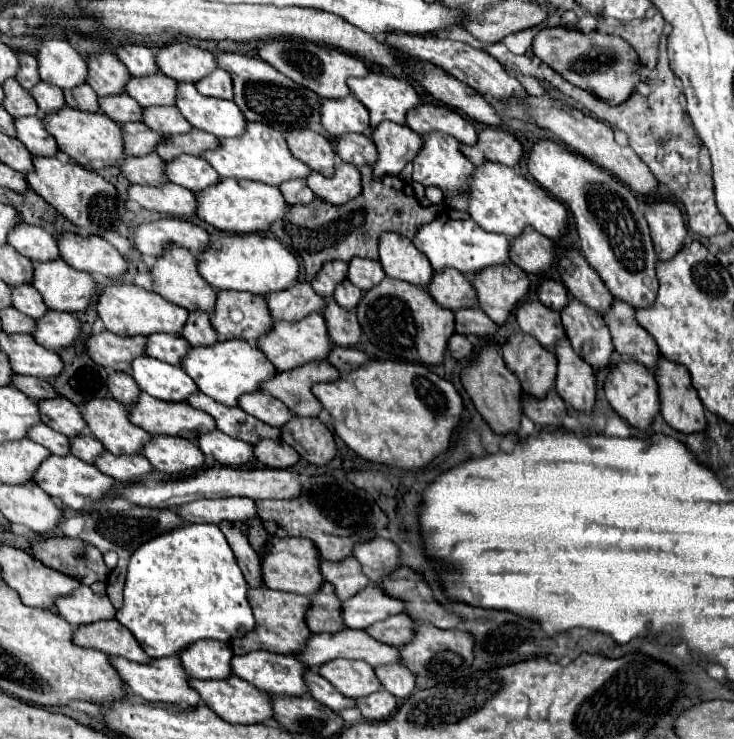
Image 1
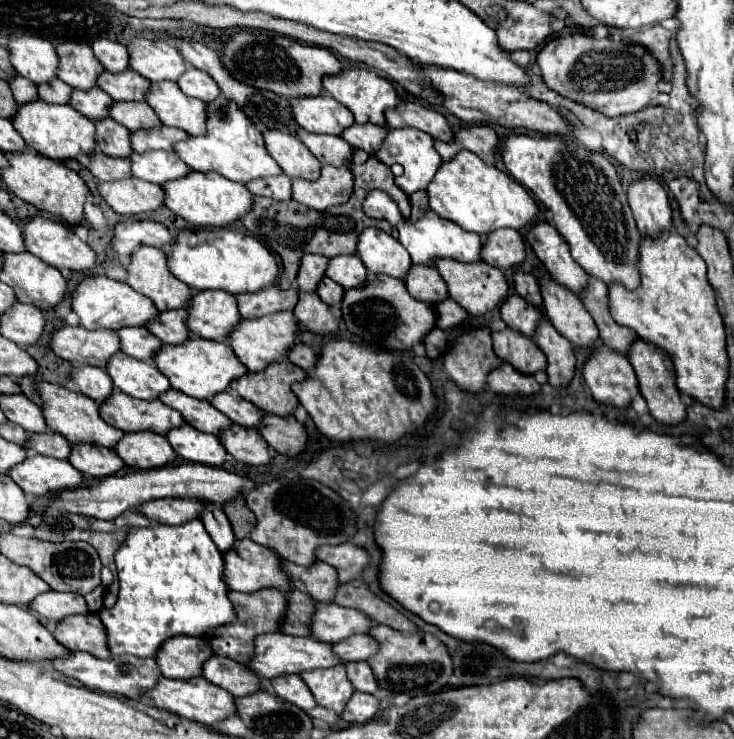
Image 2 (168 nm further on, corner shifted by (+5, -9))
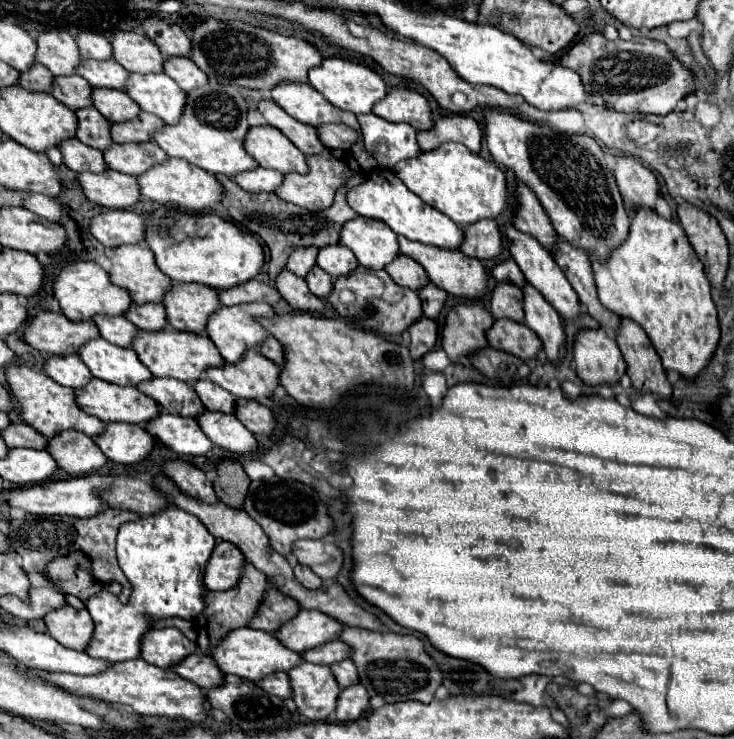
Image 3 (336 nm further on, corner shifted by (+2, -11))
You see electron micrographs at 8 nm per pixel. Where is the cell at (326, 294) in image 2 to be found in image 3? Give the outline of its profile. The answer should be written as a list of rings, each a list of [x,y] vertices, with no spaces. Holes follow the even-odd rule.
[[[317,266],[313,268],[313,272],[309,272],[305,282],[307,282],[309,290],[319,298],[327,298],[333,292],[333,278]]]

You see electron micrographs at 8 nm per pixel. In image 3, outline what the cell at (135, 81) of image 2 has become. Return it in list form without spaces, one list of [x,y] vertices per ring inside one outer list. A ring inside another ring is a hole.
[[[83,60],[81,68],[77,68],[77,74],[83,76],[93,88],[115,88],[115,90],[123,90],[131,76],[131,72],[127,72],[115,60],[105,62]]]

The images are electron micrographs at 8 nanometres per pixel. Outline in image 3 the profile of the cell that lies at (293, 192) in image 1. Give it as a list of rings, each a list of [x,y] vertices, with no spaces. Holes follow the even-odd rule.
[[[257,168],[253,172],[241,172],[235,182],[247,192],[275,192],[283,184],[283,174],[277,170]]]

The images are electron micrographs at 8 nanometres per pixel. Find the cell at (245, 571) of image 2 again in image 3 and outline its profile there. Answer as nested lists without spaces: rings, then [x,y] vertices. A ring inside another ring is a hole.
[[[219,542],[213,550],[209,568],[205,570],[205,586],[209,590],[229,590],[237,586],[245,568],[245,554],[231,542]]]

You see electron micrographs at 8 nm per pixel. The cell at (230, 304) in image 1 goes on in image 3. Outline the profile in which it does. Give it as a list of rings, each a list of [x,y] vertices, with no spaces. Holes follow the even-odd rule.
[[[173,284],[165,294],[167,320],[181,332],[205,332],[207,320],[221,308],[217,290],[203,284]]]

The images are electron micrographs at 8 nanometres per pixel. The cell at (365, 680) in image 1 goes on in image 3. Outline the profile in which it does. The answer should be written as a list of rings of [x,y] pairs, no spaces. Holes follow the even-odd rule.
[[[303,662],[299,668],[289,672],[289,678],[293,686],[293,700],[303,716],[319,722],[335,712],[341,688],[329,666]]]

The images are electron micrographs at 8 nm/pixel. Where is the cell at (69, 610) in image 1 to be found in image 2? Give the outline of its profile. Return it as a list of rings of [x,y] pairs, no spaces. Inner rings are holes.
[[[48,590],[38,598],[34,598],[30,608],[48,620],[62,620],[66,616],[90,614],[84,596],[70,592],[54,592],[54,590]]]

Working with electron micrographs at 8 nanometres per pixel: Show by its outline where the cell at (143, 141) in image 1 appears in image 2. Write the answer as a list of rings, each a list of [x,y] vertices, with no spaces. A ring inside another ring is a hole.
[[[102,118],[94,122],[96,126],[96,144],[98,148],[108,156],[120,156],[128,158],[130,148],[130,130],[126,126],[114,122],[112,118]]]

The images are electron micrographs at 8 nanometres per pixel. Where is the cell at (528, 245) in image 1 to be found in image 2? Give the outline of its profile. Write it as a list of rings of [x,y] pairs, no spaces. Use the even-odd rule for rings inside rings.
[[[502,228],[484,236],[482,260],[500,270],[516,268],[524,260],[524,242],[514,228]]]

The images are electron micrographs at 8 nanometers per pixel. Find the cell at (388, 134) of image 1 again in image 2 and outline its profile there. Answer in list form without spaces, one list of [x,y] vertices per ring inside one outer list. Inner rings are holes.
[[[354,124],[354,126],[348,126],[342,134],[340,134],[350,146],[354,148],[362,148],[364,152],[372,154],[374,150],[378,150],[378,146],[382,144],[384,136],[386,136],[386,130],[382,126],[362,126],[362,124]]]

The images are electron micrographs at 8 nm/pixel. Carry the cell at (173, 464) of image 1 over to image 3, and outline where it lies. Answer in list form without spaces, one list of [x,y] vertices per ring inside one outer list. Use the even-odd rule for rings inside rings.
[[[125,422],[107,424],[107,430],[101,438],[95,438],[95,442],[109,460],[119,464],[137,464],[145,460],[155,446],[153,436],[149,436],[143,426]]]

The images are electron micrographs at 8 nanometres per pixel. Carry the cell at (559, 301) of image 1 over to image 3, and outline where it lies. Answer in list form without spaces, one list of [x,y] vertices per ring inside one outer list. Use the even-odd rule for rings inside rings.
[[[505,260],[505,262],[501,262],[501,264],[497,264],[495,268],[493,268],[493,278],[497,280],[497,282],[509,282],[509,284],[515,284],[515,286],[519,286],[519,288],[523,288],[525,286],[525,276],[519,272],[519,266],[513,262],[513,260]]]

